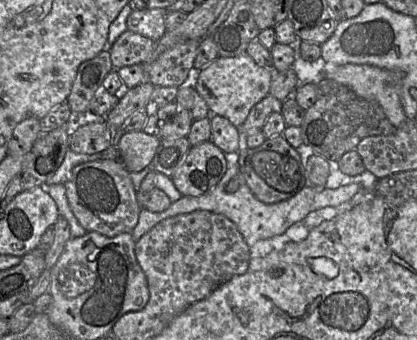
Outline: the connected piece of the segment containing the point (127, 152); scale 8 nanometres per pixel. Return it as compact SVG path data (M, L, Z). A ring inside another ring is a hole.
M143 131L125 132L118 141L121 161L130 172L152 167L152 160L160 145L160 138Z

